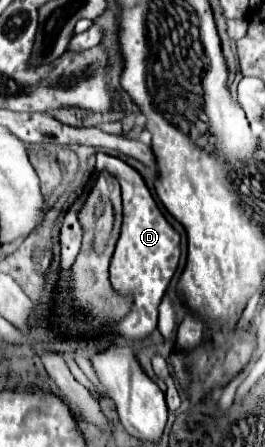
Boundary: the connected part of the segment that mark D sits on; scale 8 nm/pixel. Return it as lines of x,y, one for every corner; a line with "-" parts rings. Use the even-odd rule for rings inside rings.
116,162
112,166
112,174
118,178
122,186
122,202
124,202
124,224
118,246
110,264
110,280
114,290
120,294
132,296
132,306
124,318
124,336
132,340
146,338
156,328
158,304
164,296
164,290
170,278
176,272
180,258
180,236
166,222
162,212
158,210
150,190
146,188
142,176
126,164

